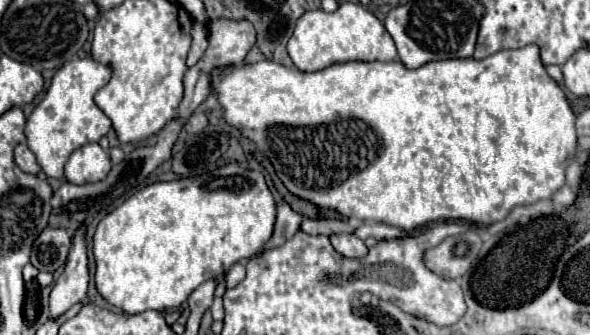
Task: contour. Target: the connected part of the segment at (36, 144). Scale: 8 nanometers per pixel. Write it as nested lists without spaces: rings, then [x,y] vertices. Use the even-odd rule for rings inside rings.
[[[91,57],[73,59],[55,73],[51,87],[47,89],[41,103],[33,109],[25,125],[27,147],[35,153],[37,163],[41,165],[47,177],[63,179],[63,167],[69,155],[81,145],[99,141],[111,129],[109,117],[93,103],[93,95],[109,79],[111,79],[109,67],[93,61]]]

